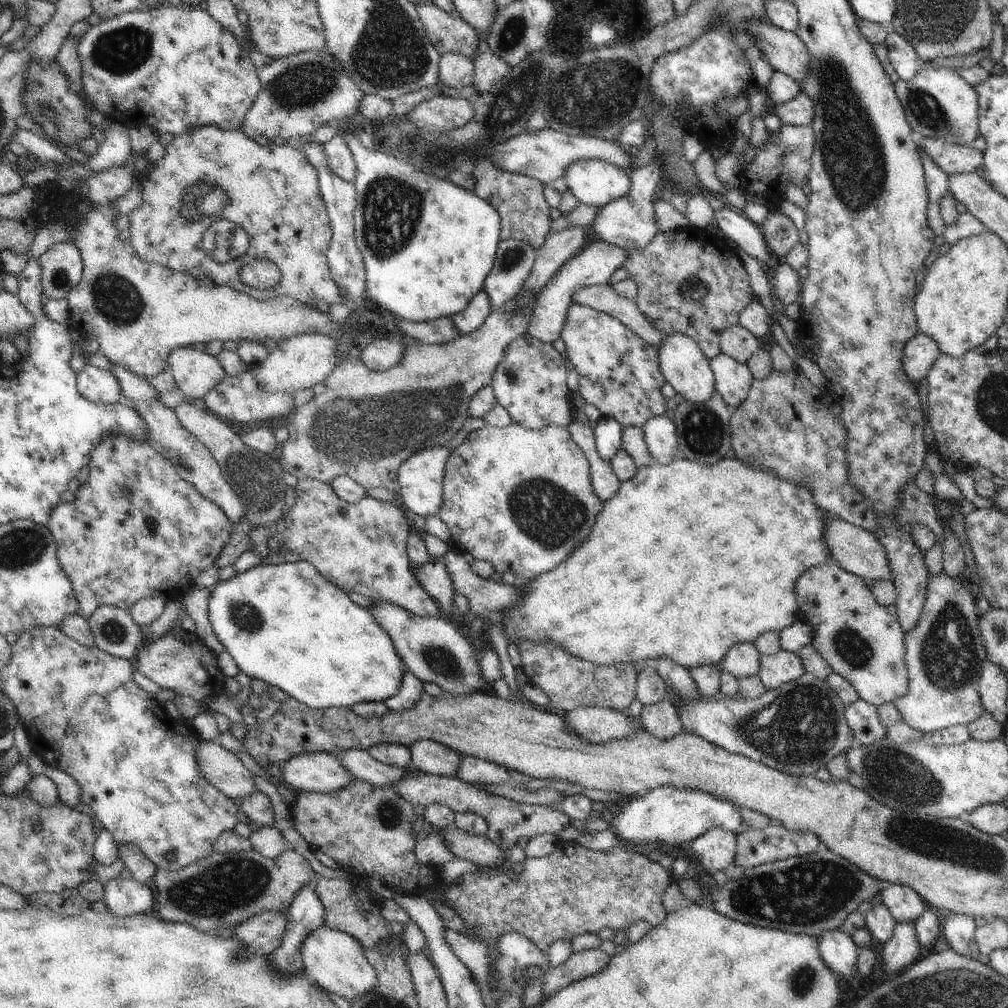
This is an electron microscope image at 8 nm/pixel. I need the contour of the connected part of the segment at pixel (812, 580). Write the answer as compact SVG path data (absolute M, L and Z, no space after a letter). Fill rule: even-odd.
M829 561L810 567L800 576L795 584L795 599L800 618L814 629L811 645L834 672L856 689L859 698L880 706L907 693L906 632L898 616L890 614L862 580Z

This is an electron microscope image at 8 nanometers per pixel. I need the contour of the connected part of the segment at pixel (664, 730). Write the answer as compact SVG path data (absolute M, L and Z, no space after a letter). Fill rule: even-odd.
M668 698L655 705L644 705L641 710L641 724L648 734L663 741L672 740L684 730L677 708Z

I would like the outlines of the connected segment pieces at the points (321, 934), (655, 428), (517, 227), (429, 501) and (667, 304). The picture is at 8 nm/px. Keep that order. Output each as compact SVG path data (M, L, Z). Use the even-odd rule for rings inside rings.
M324 924L303 938L300 952L304 972L325 991L352 1002L376 986L375 970L364 956L361 944L344 931Z
M665 414L656 415L646 422L643 431L649 454L660 464L670 463L677 454L679 445L674 421Z
M482 157L476 162L474 178L473 194L489 202L500 215L500 240L516 239L538 250L547 239L553 222L550 218L550 206L543 193L546 185L538 179L503 169L490 157Z
M448 444L430 447L429 449L419 450L415 452L406 462L399 468L399 485L401 489L399 494L404 502L403 509L410 516L418 514L418 516L436 515L441 507L443 499L443 474L445 473L445 464L451 455Z
M688 226L676 232L660 233L650 244L630 250L624 264L627 277L639 288L634 301L646 320L664 335L682 333L688 335L709 358L721 353L719 338L725 330L738 324L741 312L756 298L750 285L750 277L737 250L733 250L725 239L711 236L704 231Z

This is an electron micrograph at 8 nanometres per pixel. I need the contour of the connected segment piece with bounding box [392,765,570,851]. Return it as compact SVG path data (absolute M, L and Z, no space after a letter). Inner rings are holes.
M412 765L406 766L412 769L415 774L407 775L403 781L392 787L398 794L411 802L414 806L421 804L426 806L432 803L440 803L448 806L452 812L474 813L482 817L489 826L488 836L490 840L501 846L504 851L516 846L518 839L528 836L529 839L538 834L550 833L558 836L566 826L569 825L568 814L560 809L559 806L535 805L534 803L521 803L512 799L499 796L478 785L467 783L454 777L441 777L430 773L418 772Z

